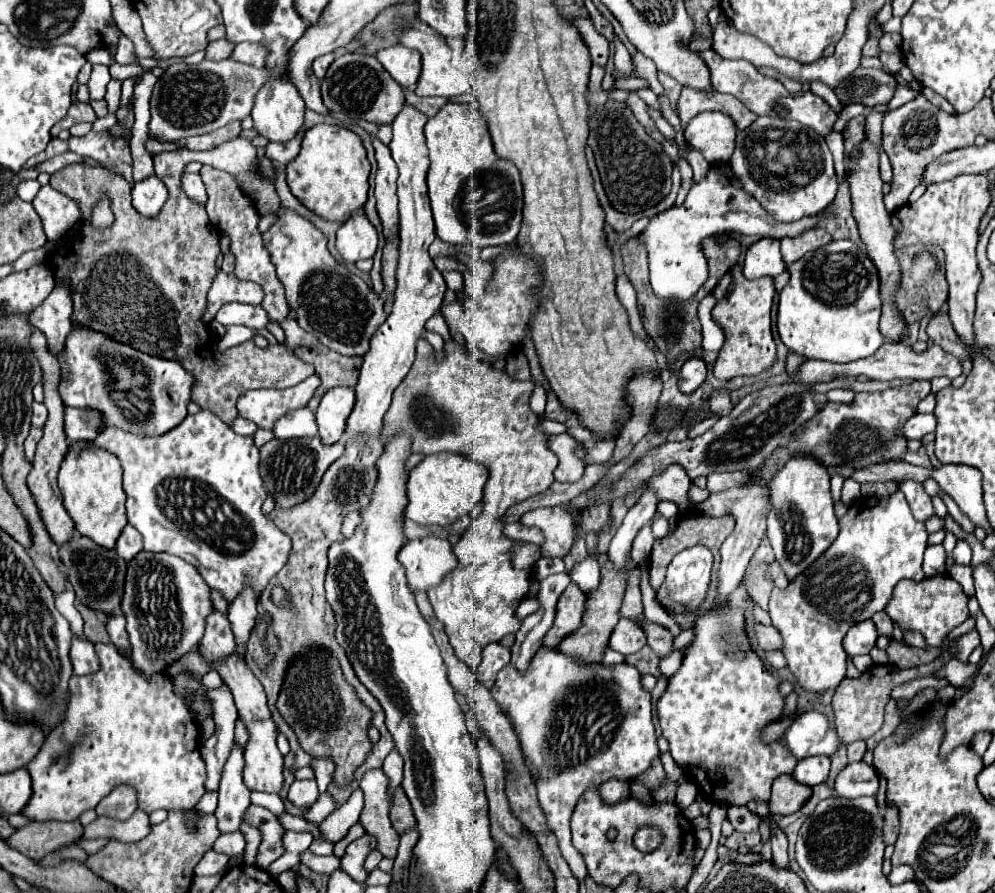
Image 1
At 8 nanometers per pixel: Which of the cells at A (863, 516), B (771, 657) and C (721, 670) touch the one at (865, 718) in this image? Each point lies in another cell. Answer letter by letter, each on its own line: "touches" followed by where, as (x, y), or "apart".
A: touches (839, 683)
B: apart
C: apart

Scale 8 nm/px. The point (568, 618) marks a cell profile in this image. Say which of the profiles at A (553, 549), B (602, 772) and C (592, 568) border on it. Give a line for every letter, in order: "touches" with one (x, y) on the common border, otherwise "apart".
A: apart
B: touches (549, 646)
C: touches (580, 587)

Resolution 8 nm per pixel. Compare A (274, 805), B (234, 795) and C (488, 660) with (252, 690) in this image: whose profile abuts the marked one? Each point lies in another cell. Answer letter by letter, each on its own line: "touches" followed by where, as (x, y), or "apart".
A: touches (264, 792)
B: touches (242, 771)
C: apart

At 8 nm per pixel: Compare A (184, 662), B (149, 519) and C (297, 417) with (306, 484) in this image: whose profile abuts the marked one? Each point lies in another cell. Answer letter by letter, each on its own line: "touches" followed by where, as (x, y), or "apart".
A: apart
B: touches (260, 474)
C: touches (295, 437)

